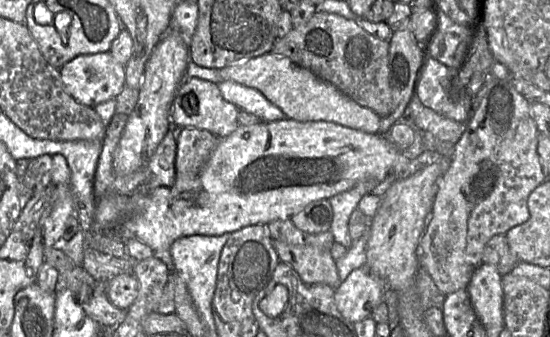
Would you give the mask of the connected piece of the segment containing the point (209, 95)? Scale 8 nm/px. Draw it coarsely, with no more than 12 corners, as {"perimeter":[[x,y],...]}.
{"perimeter":[[186,78],[174,96],[174,127],[222,138],[239,127],[237,106],[217,84]]}

